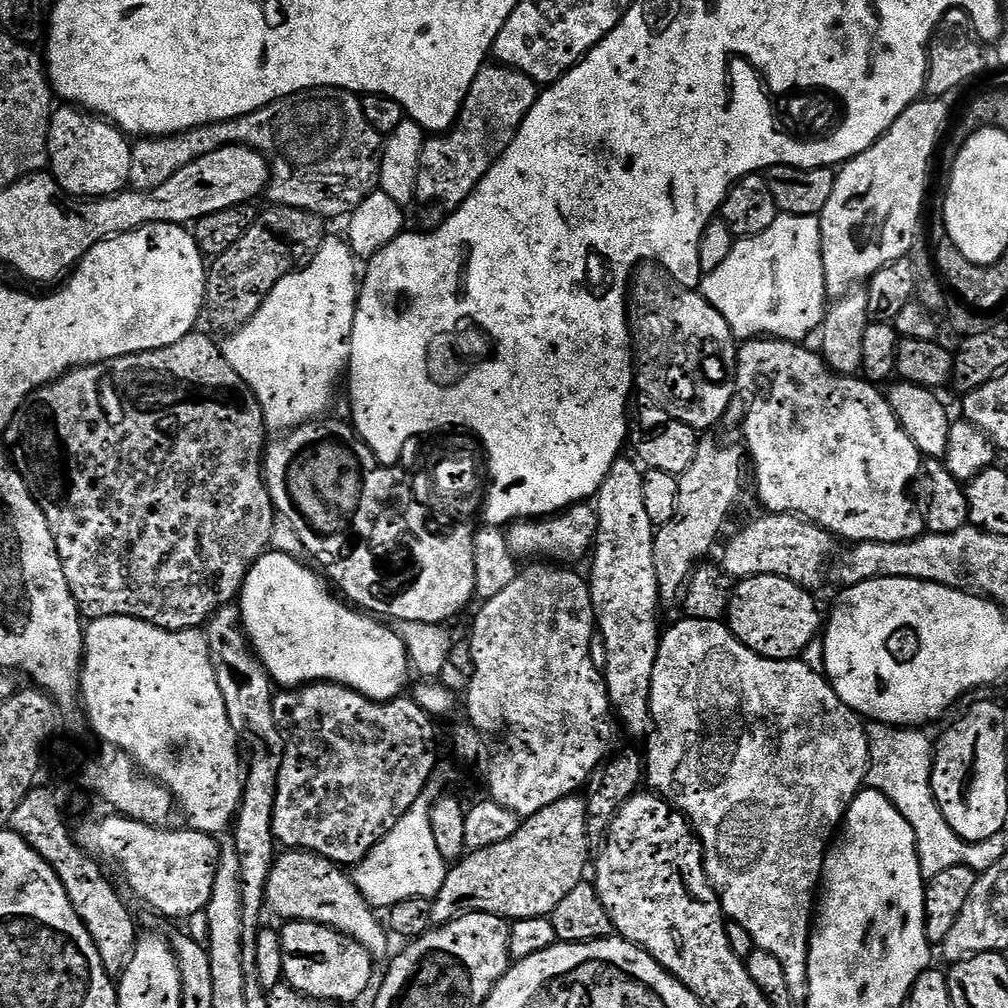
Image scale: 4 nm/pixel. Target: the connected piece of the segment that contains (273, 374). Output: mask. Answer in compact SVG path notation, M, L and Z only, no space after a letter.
M377 190L368 195L355 210L349 215L348 221L348 242L339 240L338 237L332 234L325 235L322 246L318 250L318 254L314 254L314 258L309 262L296 269L295 272L286 274L286 278L282 278L274 286L274 290L270 290L267 296L264 297L262 306L258 310L258 314L254 314L254 318L250 318L250 322L246 322L241 328L237 328L235 332L225 335L222 340L222 347L224 349L224 357L226 362L230 362L230 366L234 366L234 370L238 370L238 378L242 378L242 382L246 382L246 386L258 398L258 402L262 406L262 414L264 415L264 426L269 433L272 434L287 434L293 428L301 428L317 418L323 417L324 412L328 408L328 403L332 400L332 391L336 388L336 379L341 379L342 373L348 366L348 351L352 348L352 331L354 330L354 318L356 317L356 302L358 299L358 268L356 272L356 255L362 257L362 260L369 260L374 253L377 253L382 246L388 245L394 238L403 231L404 214L403 207L392 200L390 196L383 191Z

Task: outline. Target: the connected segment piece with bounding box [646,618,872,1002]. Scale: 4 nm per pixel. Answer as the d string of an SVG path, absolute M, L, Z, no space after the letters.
M680 618L669 632L667 629L660 637L660 649L658 658L654 662L648 711L652 714L652 729L646 740L648 743L646 772L650 780L652 776L651 787L669 797L676 796L675 803L695 828L696 835L700 837L700 843L704 846L708 875L712 887L716 889L716 895L720 897L725 917L733 925L741 924L748 931L749 938L753 940L751 943L755 947L774 954L774 958L782 962L782 970L786 970L786 984L790 986L793 1001L807 1001L808 940L812 937L814 901L817 899L824 875L824 857L827 856L838 829L843 825L844 815L848 813L850 802L854 802L854 798L865 787L868 765L872 763L868 733L861 717L851 708L847 708L827 679L821 673L810 670L810 666L806 666L803 659L771 660L759 656L729 630L727 623L687 618Z

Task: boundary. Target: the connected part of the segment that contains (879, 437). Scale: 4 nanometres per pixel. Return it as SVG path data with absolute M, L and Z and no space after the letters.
M757 338L746 340L738 348L738 371L736 383L741 389L748 392L760 392L752 400L748 413L744 416L744 440L747 455L750 457L750 464L756 467L756 492L760 500L765 504L769 513L791 512L803 516L805 520L816 525L817 528L831 532L833 537L840 536L847 542L890 542L891 540L913 540L925 535L924 517L918 504L908 497L908 487L912 479L922 472L922 457L918 446L906 434L906 430L898 422L894 410L888 404L888 397L882 391L879 392L875 383L856 376L841 376L833 372L831 366L824 360L819 351L804 348L803 343L791 340L777 340L775 338Z

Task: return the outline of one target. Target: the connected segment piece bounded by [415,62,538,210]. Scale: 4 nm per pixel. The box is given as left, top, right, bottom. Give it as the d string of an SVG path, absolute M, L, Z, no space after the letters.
M499 62L485 63L474 78L455 124L443 134L425 139L417 174L415 199L424 204L445 204L455 210L482 182L490 166L514 142L517 130L534 106L538 85L525 72Z

